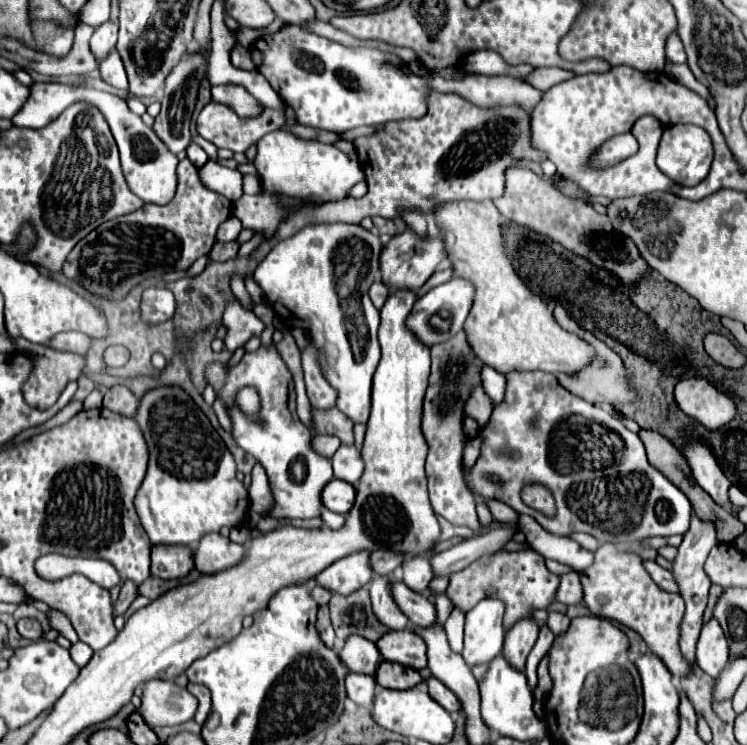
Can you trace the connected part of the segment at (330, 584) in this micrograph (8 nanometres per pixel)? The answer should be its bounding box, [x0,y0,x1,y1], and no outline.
[317,551,373,595]

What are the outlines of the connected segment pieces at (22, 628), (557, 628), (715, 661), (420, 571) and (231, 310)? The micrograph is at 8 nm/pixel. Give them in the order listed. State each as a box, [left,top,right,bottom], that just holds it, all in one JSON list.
[[17,619,41,641],[547,611,569,635],[697,619,727,677],[403,557,433,593],[223,299,265,351]]

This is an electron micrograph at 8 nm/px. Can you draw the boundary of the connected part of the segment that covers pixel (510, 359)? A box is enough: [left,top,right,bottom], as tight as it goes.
[433,201,593,373]

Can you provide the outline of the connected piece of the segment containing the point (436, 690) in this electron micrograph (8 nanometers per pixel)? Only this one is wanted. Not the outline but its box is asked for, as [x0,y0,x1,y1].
[425,675,461,713]

